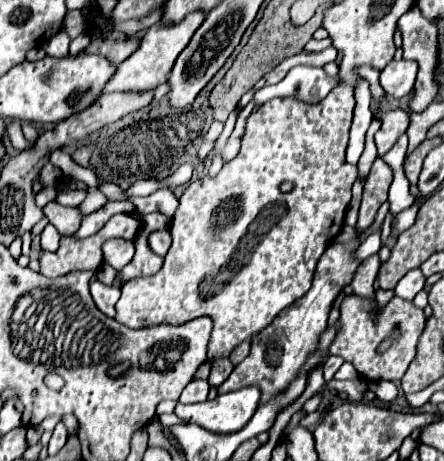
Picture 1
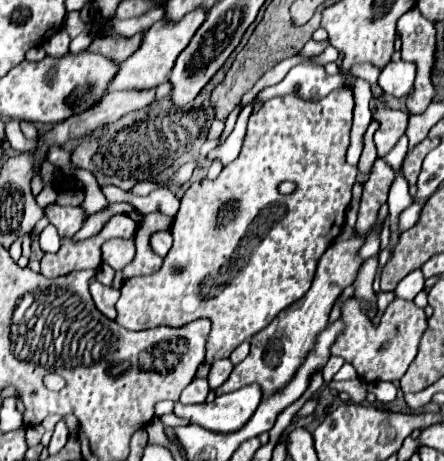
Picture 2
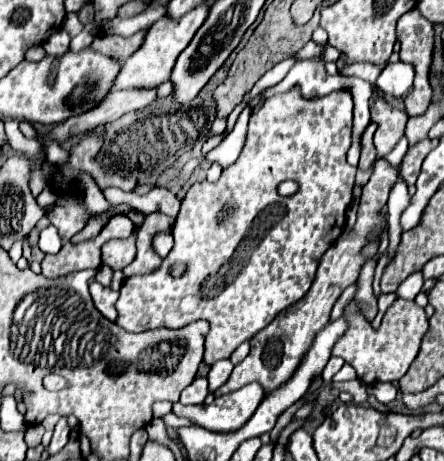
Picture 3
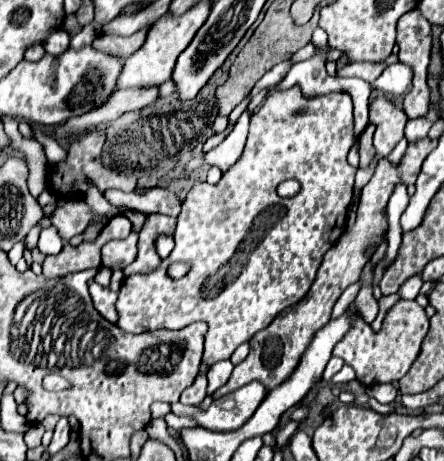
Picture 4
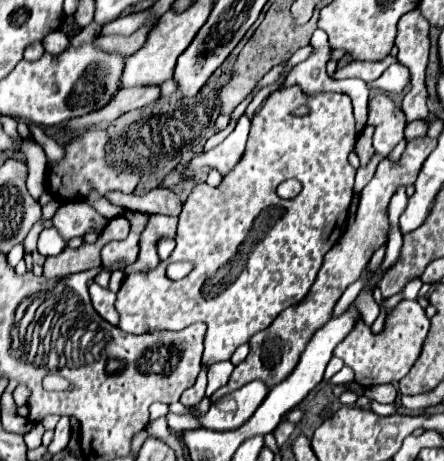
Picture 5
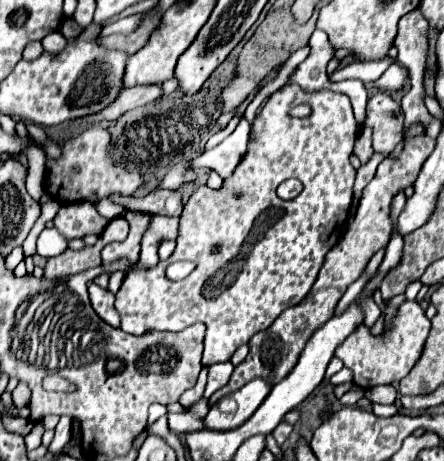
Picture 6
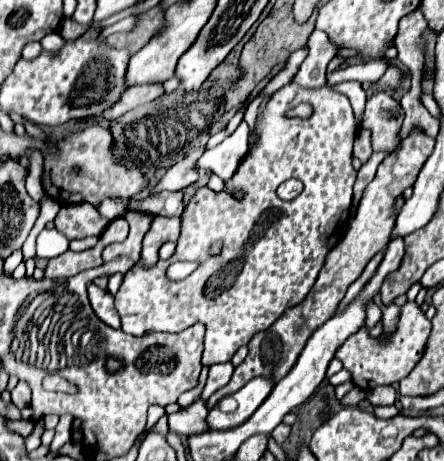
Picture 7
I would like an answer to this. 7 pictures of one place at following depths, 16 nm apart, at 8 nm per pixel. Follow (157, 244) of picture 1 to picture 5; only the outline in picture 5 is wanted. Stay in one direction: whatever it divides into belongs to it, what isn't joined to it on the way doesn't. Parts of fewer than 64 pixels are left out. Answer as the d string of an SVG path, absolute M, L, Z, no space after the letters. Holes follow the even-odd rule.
M161 238L157 245L157 252L161 260L167 259L175 248L175 241L169 238Z

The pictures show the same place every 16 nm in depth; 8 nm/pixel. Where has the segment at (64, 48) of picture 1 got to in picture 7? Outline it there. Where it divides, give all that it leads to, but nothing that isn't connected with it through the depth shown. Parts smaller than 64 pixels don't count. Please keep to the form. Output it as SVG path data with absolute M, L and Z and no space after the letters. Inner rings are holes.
M50 32L48 36L44 36L44 40L40 42L44 50L48 52L58 52L62 46L64 46L64 38L58 34L58 32Z

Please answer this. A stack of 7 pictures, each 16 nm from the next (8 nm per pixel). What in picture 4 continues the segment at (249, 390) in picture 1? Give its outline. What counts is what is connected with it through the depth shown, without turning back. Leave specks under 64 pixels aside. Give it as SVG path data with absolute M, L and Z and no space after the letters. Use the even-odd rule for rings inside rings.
M254 380L246 386L242 386L236 392L230 392L216 402L210 404L206 412L202 412L198 406L184 406L180 402L174 402L170 410L174 414L184 414L196 418L196 422L202 428L216 430L216 432L226 432L226 430L238 430L248 418L256 412L260 402L266 398L268 390L262 382Z

